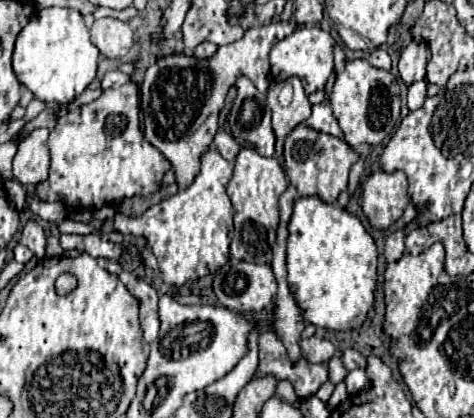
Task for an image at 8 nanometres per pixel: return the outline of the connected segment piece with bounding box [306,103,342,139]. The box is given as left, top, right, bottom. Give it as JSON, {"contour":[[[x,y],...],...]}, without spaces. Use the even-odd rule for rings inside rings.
{"contour":[[[320,103],[320,105],[314,105],[312,107],[312,115],[306,119],[306,123],[320,131],[320,133],[328,133],[328,135],[334,135],[334,137],[340,137],[342,139],[342,129],[336,121],[336,117],[332,115],[332,109],[328,103]]]}

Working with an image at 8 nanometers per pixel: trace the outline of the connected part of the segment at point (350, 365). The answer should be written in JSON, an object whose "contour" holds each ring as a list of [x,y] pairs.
{"contour":[[[346,349],[342,355],[342,363],[348,371],[352,369],[364,369],[366,367],[366,357],[362,357],[356,349]]]}

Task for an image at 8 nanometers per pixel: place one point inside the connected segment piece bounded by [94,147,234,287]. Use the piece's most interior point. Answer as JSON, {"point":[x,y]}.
{"point":[189,233]}

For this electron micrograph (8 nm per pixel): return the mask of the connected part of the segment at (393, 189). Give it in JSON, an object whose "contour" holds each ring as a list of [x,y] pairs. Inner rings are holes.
{"contour":[[[376,171],[362,187],[362,211],[376,229],[388,229],[396,223],[408,203],[408,179],[400,171]]]}

